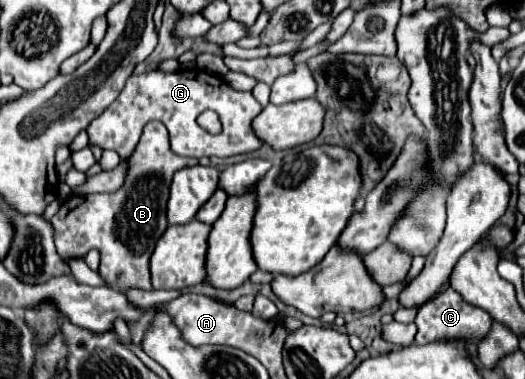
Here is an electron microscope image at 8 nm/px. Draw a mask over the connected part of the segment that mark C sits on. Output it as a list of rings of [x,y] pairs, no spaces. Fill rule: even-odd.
[[[448,288],[436,300],[422,304],[418,308],[414,324],[418,326],[416,344],[430,344],[430,342],[436,342],[442,338],[460,338],[460,340],[466,340],[470,344],[470,354],[476,356],[476,342],[484,338],[490,322],[488,322],[488,314],[482,308],[468,304],[456,290]]]

